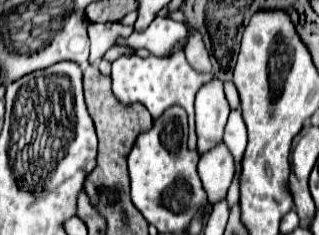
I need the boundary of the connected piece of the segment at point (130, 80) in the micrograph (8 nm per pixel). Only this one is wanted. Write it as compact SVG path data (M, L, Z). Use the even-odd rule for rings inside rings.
M176 52L172 58L158 58L158 56L140 58L140 56L132 54L132 56L120 56L120 58L116 58L116 62L112 62L112 92L120 102L124 102L124 104L142 102L150 110L152 116L160 116L172 104L180 104L188 112L187 144L191 150L195 150L197 144L194 111L196 92L208 80L212 80L212 74L196 72L188 64L184 52Z

